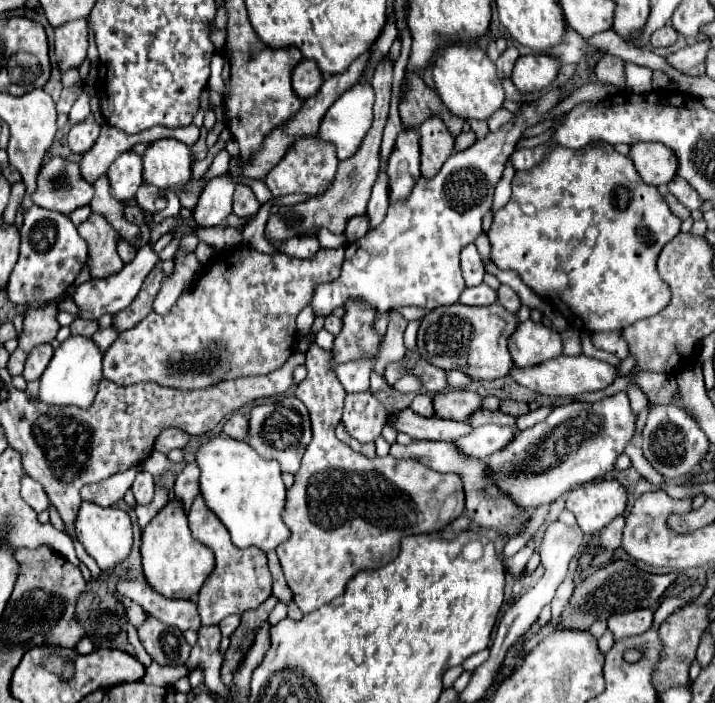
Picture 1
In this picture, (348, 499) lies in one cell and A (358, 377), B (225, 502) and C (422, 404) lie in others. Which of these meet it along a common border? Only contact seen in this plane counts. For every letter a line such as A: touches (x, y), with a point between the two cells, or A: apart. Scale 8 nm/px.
A: touches (340, 382)
B: touches (285, 522)
C: apart

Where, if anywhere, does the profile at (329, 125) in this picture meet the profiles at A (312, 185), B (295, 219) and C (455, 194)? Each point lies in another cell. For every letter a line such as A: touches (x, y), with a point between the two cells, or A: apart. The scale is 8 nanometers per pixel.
A: touches (330, 145)
B: touches (369, 127)
C: apart

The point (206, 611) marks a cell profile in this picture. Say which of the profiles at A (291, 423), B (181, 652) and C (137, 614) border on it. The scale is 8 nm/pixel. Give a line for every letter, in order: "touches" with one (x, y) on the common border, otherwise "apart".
A: apart
B: apart
C: apart

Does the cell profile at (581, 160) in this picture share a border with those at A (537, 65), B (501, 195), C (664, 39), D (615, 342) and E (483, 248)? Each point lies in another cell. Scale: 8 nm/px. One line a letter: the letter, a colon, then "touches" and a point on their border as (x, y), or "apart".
A: apart
B: touches (510, 194)
C: apart
D: touches (605, 332)
E: touches (490, 247)

